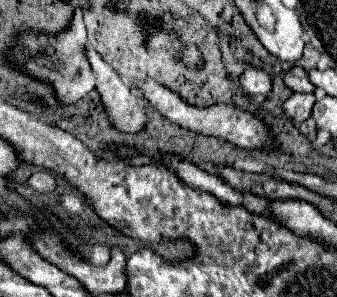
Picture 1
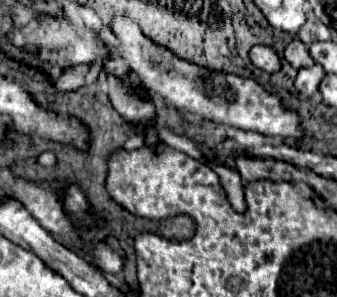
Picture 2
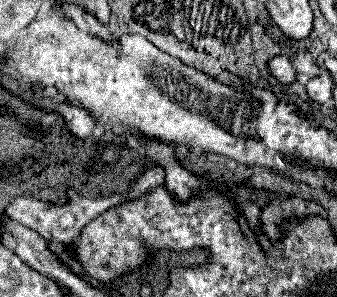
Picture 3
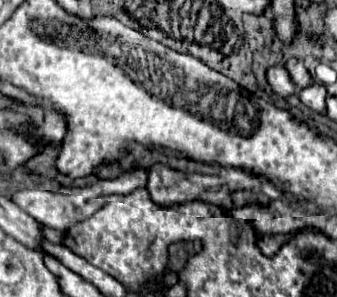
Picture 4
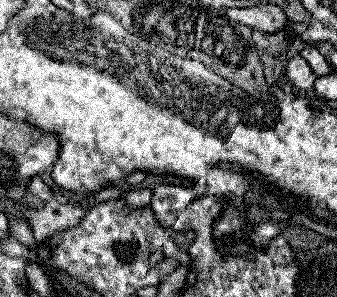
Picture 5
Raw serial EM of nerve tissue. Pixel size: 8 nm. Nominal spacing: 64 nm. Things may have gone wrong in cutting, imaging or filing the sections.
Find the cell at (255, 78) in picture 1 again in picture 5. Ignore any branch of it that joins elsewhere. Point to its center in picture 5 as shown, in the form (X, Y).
(298, 72)

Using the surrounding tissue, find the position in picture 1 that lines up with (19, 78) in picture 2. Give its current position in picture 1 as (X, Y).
(13, 103)

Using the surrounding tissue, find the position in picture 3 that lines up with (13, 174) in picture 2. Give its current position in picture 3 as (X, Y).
(37, 204)

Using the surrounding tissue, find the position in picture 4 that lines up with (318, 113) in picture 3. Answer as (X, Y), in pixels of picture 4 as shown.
(313, 122)

